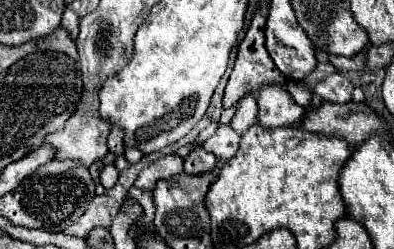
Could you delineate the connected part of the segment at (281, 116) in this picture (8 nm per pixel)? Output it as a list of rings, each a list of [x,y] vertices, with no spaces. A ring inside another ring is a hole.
[[[262,87],[258,95],[258,125],[264,129],[292,127],[304,117],[304,107],[296,105],[282,87]]]

